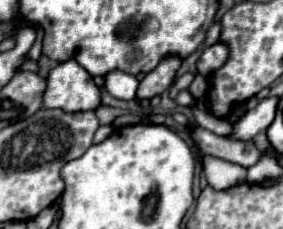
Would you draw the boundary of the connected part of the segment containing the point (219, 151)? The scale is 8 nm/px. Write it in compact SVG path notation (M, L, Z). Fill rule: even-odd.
M201 126L191 130L191 136L199 144L203 154L211 154L211 156L223 158L223 160L239 164L243 168L255 166L263 156L263 152L253 142L223 138L223 136L217 136L217 134L201 128Z

